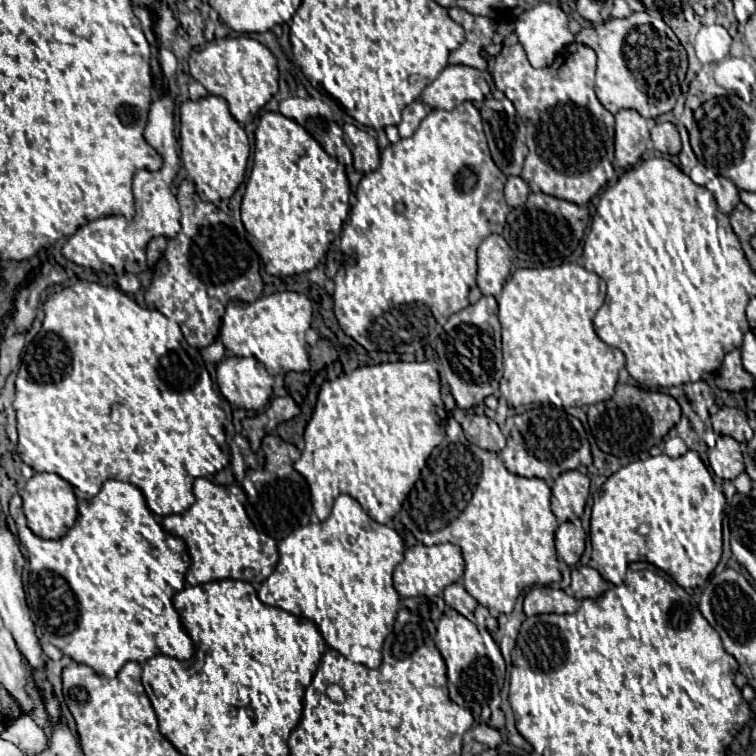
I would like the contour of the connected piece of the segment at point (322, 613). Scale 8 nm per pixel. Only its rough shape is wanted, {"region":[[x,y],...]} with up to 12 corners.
{"region":[[340,495],[278,543],[260,601],[380,667],[402,537]]}

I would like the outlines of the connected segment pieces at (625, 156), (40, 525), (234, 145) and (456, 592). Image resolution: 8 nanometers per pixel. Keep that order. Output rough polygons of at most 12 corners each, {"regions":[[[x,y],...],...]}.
{"regions":[[[634,109],[616,117],[616,159],[636,165],[650,141],[648,121]],[[34,473],[20,497],[28,527],[60,539],[76,495],[56,473]],[[222,97],[180,105],[182,165],[204,201],[244,181],[248,136]],[[462,583],[444,589],[444,601],[460,615],[476,621],[478,601]]]}

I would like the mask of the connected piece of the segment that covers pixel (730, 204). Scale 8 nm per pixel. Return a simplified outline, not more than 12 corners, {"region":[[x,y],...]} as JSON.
{"region":[[716,177],[706,187],[714,193],[718,209],[730,211],[740,203],[738,187]]}

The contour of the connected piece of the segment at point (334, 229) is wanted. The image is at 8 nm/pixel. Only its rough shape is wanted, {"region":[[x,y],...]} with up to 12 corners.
{"region":[[266,111],[242,199],[270,275],[316,267],[348,217],[345,166]]}

